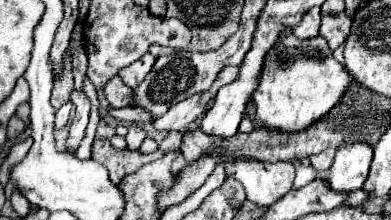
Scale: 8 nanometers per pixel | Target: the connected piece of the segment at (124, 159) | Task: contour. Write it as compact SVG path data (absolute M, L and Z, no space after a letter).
M97 139L95 143L97 149L93 149L93 159L109 169L109 177L115 185L119 185L125 175L139 171L139 167L143 167L145 163L151 163L153 159L163 155L161 151L153 155L143 155L141 151L131 151L131 149L119 151L107 139Z

